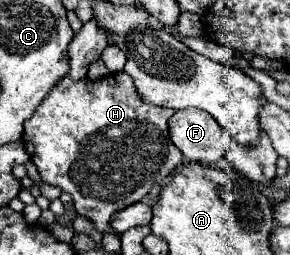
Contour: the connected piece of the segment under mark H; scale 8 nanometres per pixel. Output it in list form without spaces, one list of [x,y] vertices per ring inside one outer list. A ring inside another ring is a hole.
[[[124,71],[110,73],[96,81],[88,77],[78,81],[64,77],[60,87],[56,87],[56,91],[52,91],[52,95],[48,95],[48,99],[44,99],[44,103],[40,103],[40,107],[24,123],[22,139],[42,181],[70,193],[76,213],[92,219],[100,233],[114,233],[108,225],[110,217],[122,207],[140,201],[152,185],[160,185],[172,173],[172,167],[182,163],[178,147],[168,137],[168,119],[172,115],[174,109],[144,103],[132,83],[132,77]]]

